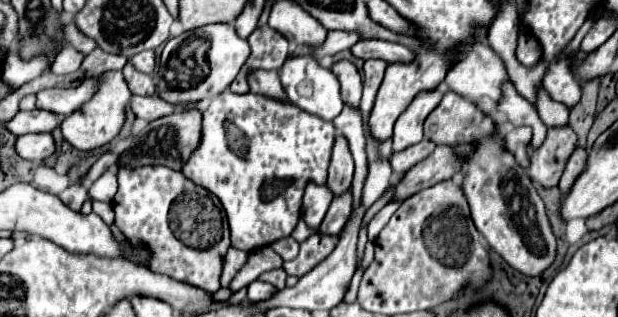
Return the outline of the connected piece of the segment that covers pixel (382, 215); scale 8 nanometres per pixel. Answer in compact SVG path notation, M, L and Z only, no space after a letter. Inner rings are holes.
M403 201L390 202L384 206L370 221L367 226L367 236L370 242L375 242L377 236L390 220L391 216L396 212L397 208Z

